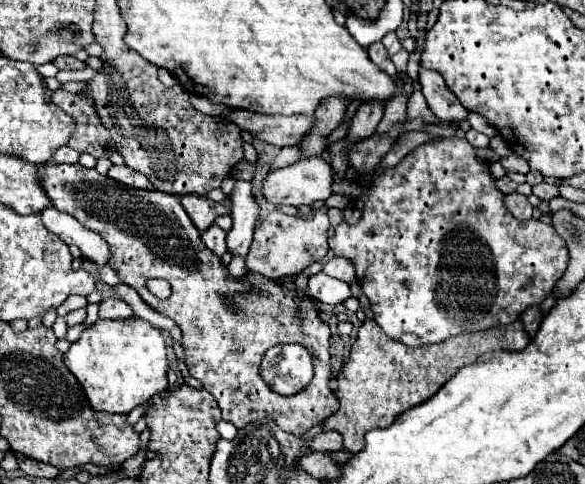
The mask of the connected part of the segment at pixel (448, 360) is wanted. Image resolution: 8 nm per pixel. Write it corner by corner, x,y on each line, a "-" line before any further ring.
369,319
361,325
357,341
351,347
351,355
349,355
347,363
343,365
343,369
337,373
339,387
335,391
335,397
339,399
339,409
329,419
323,421
323,431
339,431
345,439
345,449
349,453
359,453
365,447
365,433
367,431
371,431
375,427
381,427
381,429
389,427
409,407
417,407
417,405
425,403
461,367
475,363
481,355
485,355
489,351
521,351
527,343
529,343
529,337
525,335
523,323
517,321
517,323
511,323
509,327
495,327
495,329
473,333
473,335
457,335
453,339
447,339
445,343
439,343
439,345
425,345
425,347
413,349
413,347
405,347
403,343
397,343
395,339
389,339
381,331
381,327
377,327
377,323
373,319

